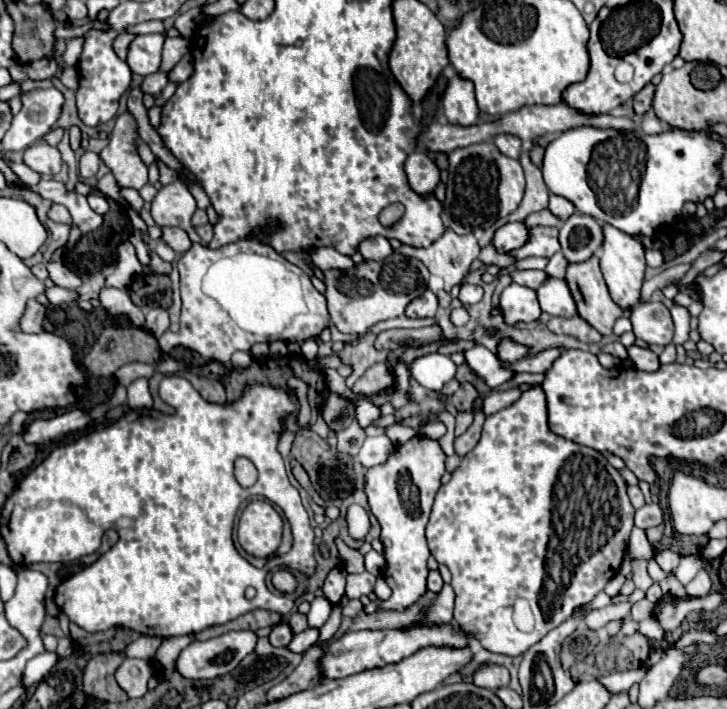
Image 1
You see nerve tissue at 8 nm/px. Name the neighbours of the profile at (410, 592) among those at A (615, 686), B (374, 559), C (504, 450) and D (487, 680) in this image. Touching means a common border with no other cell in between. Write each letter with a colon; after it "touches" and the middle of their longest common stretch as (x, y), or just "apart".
A: apart
B: touches (385, 564)
C: touches (427, 521)
D: apart

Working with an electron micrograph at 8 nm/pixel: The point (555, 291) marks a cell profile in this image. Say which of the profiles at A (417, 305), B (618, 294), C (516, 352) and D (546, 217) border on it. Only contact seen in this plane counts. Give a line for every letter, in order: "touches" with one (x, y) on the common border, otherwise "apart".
A: apart
B: apart
C: apart
D: apart

